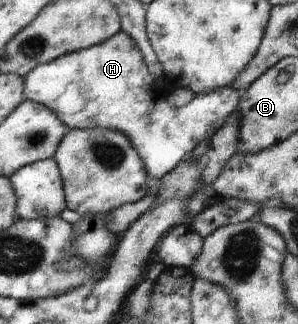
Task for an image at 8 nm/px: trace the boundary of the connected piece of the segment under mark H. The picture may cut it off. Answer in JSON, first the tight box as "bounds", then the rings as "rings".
{"bounds":[23,30,240,179],"rings":[[[123,30],[119,31],[113,37],[107,39],[107,41],[89,46],[88,48],[82,49],[81,51],[71,52],[57,59],[51,60],[50,62],[38,65],[34,67],[25,77],[24,77],[24,90],[23,90],[23,100],[33,100],[34,102],[39,102],[45,107],[48,107],[67,127],[71,130],[82,130],[87,128],[111,128],[112,130],[117,130],[123,135],[127,136],[127,139],[131,140],[131,145],[135,148],[135,151],[139,154],[139,157],[144,161],[146,165],[146,173],[151,175],[156,179],[161,179],[164,175],[167,175],[170,171],[173,171],[176,166],[189,155],[195,146],[199,144],[200,141],[206,140],[209,137],[213,137],[213,134],[222,126],[222,123],[236,111],[236,105],[239,103],[240,92],[235,91],[233,87],[227,86],[219,88],[215,91],[209,92],[208,94],[195,96],[187,105],[182,108],[177,109],[176,107],[171,107],[171,104],[165,99],[157,99],[155,101],[155,86],[157,85],[156,79],[149,73],[147,64],[144,62],[141,50],[139,46],[130,38],[128,33]]]}

